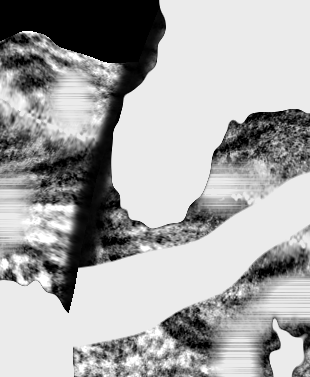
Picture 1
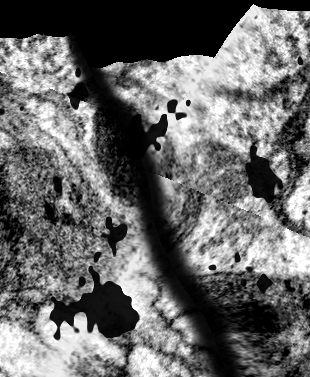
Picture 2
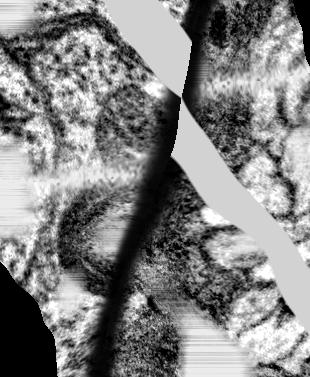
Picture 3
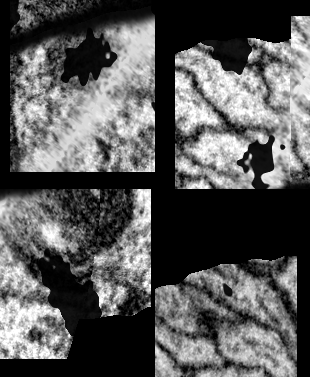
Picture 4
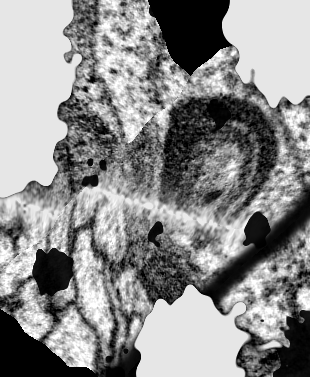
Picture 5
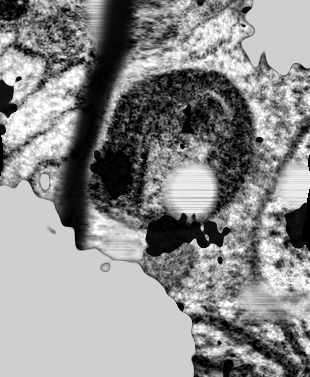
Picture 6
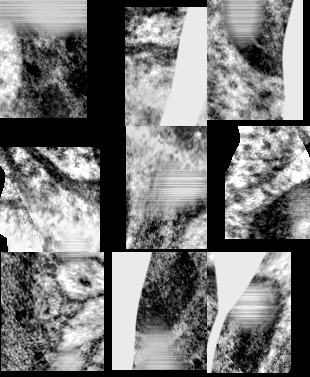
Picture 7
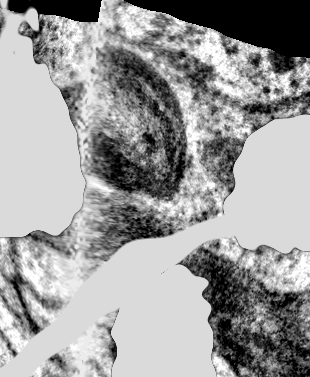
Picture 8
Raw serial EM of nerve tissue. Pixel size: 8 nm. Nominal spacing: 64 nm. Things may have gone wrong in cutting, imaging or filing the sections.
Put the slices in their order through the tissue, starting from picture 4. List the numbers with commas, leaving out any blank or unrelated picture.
4, 5, 8, 3, 1, 2, 7, 6

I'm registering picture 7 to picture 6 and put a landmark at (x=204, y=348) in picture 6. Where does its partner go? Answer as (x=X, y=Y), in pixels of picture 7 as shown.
(x=67, y=158)

